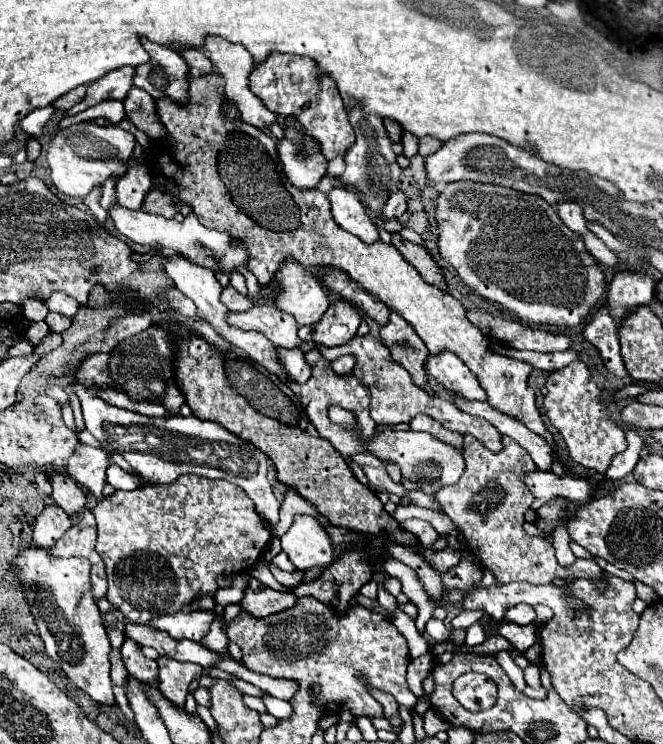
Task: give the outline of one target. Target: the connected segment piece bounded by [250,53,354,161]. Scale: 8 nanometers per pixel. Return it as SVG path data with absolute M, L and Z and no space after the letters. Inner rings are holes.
M272 53L264 63L254 67L250 75L250 89L270 111L280 115L280 121L284 121L288 115L298 117L298 121L304 125L304 131L320 143L322 155L328 161L338 153L344 155L344 151L354 143L354 131L348 123L346 109L334 81L330 77L322 77L310 57Z

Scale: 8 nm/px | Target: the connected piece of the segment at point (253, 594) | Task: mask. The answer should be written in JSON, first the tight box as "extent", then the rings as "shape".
{"extent":[240,577,296,617],"shape":[[[250,577],[244,589],[244,597],[240,601],[242,609],[254,617],[268,617],[272,613],[280,613],[284,609],[294,607],[296,595],[290,591],[274,591],[262,581]]]}

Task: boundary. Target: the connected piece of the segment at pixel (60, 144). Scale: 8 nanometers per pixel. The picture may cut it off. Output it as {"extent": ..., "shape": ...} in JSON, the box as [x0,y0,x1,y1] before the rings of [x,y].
{"extent":[48,123,134,197],"shape":[[[78,123],[70,125],[64,131],[54,131],[50,137],[48,149],[48,165],[50,177],[56,189],[70,197],[86,197],[92,189],[102,187],[108,179],[122,179],[130,169],[130,161],[134,155],[134,135],[116,125],[100,127],[96,123]]]}

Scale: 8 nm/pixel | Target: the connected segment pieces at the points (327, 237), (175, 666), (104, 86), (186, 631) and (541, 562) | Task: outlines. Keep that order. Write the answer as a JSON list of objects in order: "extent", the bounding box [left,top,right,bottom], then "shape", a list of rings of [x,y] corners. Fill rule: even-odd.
[{"extent":[144,75,570,477],"shape":[[[212,75],[190,77],[190,101],[184,107],[172,103],[168,97],[156,101],[158,117],[170,133],[170,143],[158,143],[158,155],[148,163],[156,185],[144,197],[144,211],[170,219],[178,211],[176,203],[184,201],[194,209],[204,227],[228,231],[232,237],[244,241],[250,249],[248,269],[262,285],[274,277],[286,257],[294,257],[304,267],[344,269],[370,295],[384,301],[392,311],[396,309],[416,329],[430,353],[442,353],[442,349],[456,353],[478,377],[494,409],[508,417],[518,417],[518,421],[554,449],[550,471],[560,477],[570,475],[568,467],[560,461],[554,435],[542,421],[534,389],[528,387],[532,367],[490,351],[488,337],[468,321],[462,303],[450,293],[442,293],[438,287],[424,283],[420,273],[394,245],[382,241],[364,245],[356,235],[340,229],[332,219],[328,197],[322,191],[294,189],[282,173],[274,139],[244,121],[226,121],[222,115],[222,95],[224,79]]]},{"extent":[158,657,206,707],"shape":[[[158,657],[158,667],[160,667],[160,691],[178,707],[184,707],[190,683],[194,679],[204,677],[206,673],[202,665],[180,663],[168,657]]]},{"extent":[64,67,134,117],"shape":[[[122,67],[122,69],[116,69],[116,71],[108,73],[106,77],[98,79],[98,81],[90,83],[84,101],[74,105],[72,109],[64,111],[64,117],[78,115],[84,109],[88,109],[88,107],[92,107],[96,103],[108,101],[108,99],[122,101],[122,97],[126,97],[126,93],[130,93],[130,89],[134,87],[132,79],[134,79],[134,67]]]},{"extent":[150,609,214,641],"shape":[[[182,609],[182,613],[174,613],[174,615],[166,615],[166,617],[154,617],[154,621],[150,621],[150,625],[154,629],[162,629],[162,631],[170,633],[174,639],[200,641],[208,633],[212,621],[214,621],[212,611]]]},{"extent":[436,437,606,589],"shape":[[[464,437],[464,459],[466,471],[460,481],[452,487],[442,487],[436,495],[436,503],[442,511],[454,521],[456,529],[466,539],[466,549],[474,555],[474,561],[480,569],[490,569],[500,585],[526,581],[532,585],[546,585],[554,579],[578,577],[588,579],[598,585],[598,589],[606,587],[606,579],[602,577],[602,569],[592,559],[576,559],[572,567],[564,569],[558,565],[554,557],[554,547],[544,537],[530,537],[524,533],[524,513],[530,509],[534,497],[522,483],[522,475],[526,471],[534,471],[536,465],[514,439],[502,437],[504,449],[500,453],[492,453],[486,449],[476,437]]]}]

